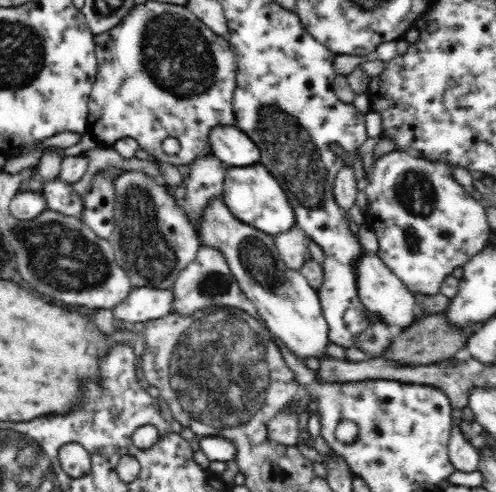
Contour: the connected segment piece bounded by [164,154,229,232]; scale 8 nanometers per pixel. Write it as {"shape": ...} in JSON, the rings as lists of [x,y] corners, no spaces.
{"shape":[[[210,154],[181,168],[182,184],[169,186],[164,183],[164,187],[168,189],[168,193],[172,193],[176,203],[186,211],[188,220],[197,232],[196,221],[203,217],[203,210],[208,201],[216,197],[222,199],[223,184],[229,166],[214,154]]]}

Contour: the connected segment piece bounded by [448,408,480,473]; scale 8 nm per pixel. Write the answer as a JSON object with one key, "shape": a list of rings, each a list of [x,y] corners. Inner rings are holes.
{"shape":[[[460,408],[452,410],[452,430],[451,438],[448,444],[448,455],[450,462],[454,465],[456,471],[468,473],[478,470],[480,459],[479,450],[464,437],[460,431],[460,422],[462,422],[463,412]]]}

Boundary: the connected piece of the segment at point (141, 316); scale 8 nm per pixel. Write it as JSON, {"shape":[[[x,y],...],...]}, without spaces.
{"shape":[[[138,287],[114,309],[114,317],[133,328],[170,314],[173,292],[171,288]]]}

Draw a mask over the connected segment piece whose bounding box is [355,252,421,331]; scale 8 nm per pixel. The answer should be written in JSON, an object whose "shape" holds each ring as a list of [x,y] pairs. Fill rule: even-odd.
{"shape":[[[362,253],[355,260],[355,275],[357,293],[364,307],[372,314],[376,314],[394,331],[410,328],[421,317],[414,293],[398,278],[392,270],[384,264],[384,261],[376,254]]]}

